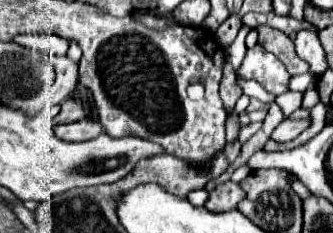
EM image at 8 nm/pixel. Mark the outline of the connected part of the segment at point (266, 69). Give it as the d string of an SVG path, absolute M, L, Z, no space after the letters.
M260 44L246 50L244 62L238 68L238 76L260 82L274 96L288 90L288 78L290 78L284 64L274 54L264 50Z

